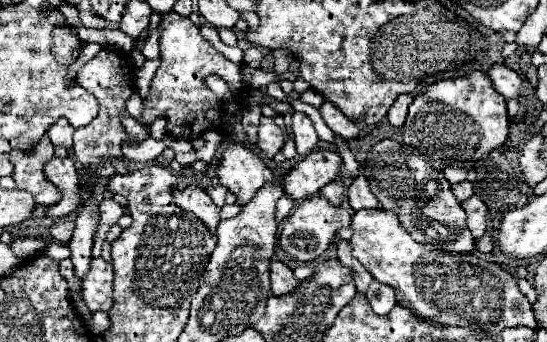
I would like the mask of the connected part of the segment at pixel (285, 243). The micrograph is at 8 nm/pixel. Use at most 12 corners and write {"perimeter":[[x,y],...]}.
{"perimeter":[[323,196],[305,198],[285,218],[279,248],[317,260],[351,214]]}

